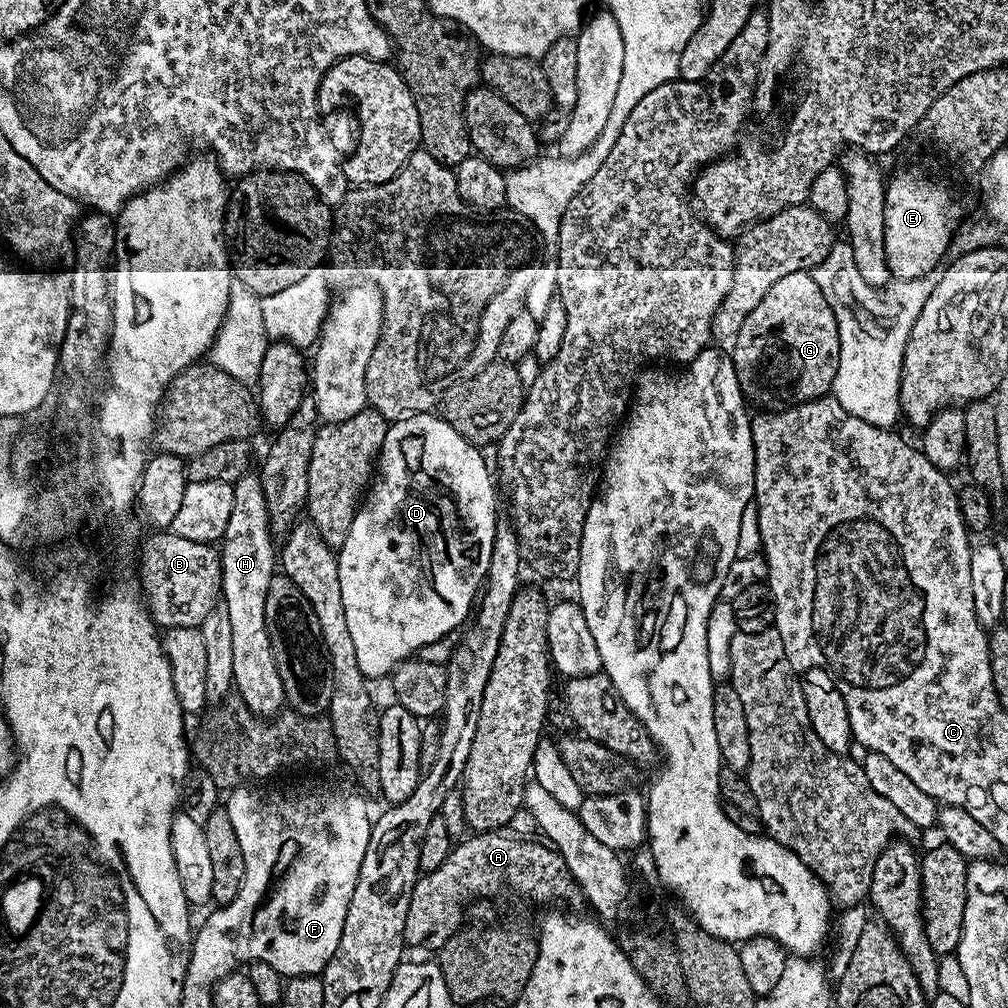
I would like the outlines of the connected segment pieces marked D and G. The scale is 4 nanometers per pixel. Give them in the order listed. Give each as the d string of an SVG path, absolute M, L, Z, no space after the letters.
M413 414L405 416L403 420L395 421L389 427L386 438L384 439L384 445L378 457L378 475L371 481L370 491L367 493L366 499L357 507L356 517L350 526L350 534L346 534L346 542L338 549L338 582L342 582L342 606L346 606L346 626L350 629L350 642L354 642L354 654L358 654L358 666L366 678L384 675L384 677L387 677L402 661L415 657L422 646L437 642L444 635L456 630L459 624L470 616L471 602L478 596L488 574L490 550L494 546L494 534L496 533L496 521L498 519L498 513L496 513L496 488L492 485L492 476L488 473L488 464L484 461L484 456L480 452L483 451L477 445L471 444L466 438L462 438L462 434L455 432L443 418L436 414Z
M811 271L786 274L786 278L774 282L774 286L766 290L762 302L746 314L746 322L742 322L742 330L738 330L730 355L745 401L752 403L753 400L760 407L757 409L783 410L808 400L819 400L831 393L839 366L838 322Z

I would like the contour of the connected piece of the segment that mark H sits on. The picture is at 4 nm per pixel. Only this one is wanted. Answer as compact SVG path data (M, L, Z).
M259 475L243 476L232 485L232 489L234 510L230 510L230 522L226 522L222 547L219 549L222 607L226 614L230 614L234 653L232 683L235 695L255 716L271 718L286 704L282 678L278 674L278 666L274 666L274 650L266 630L266 590L278 568L278 548L268 526L266 498L262 494Z

